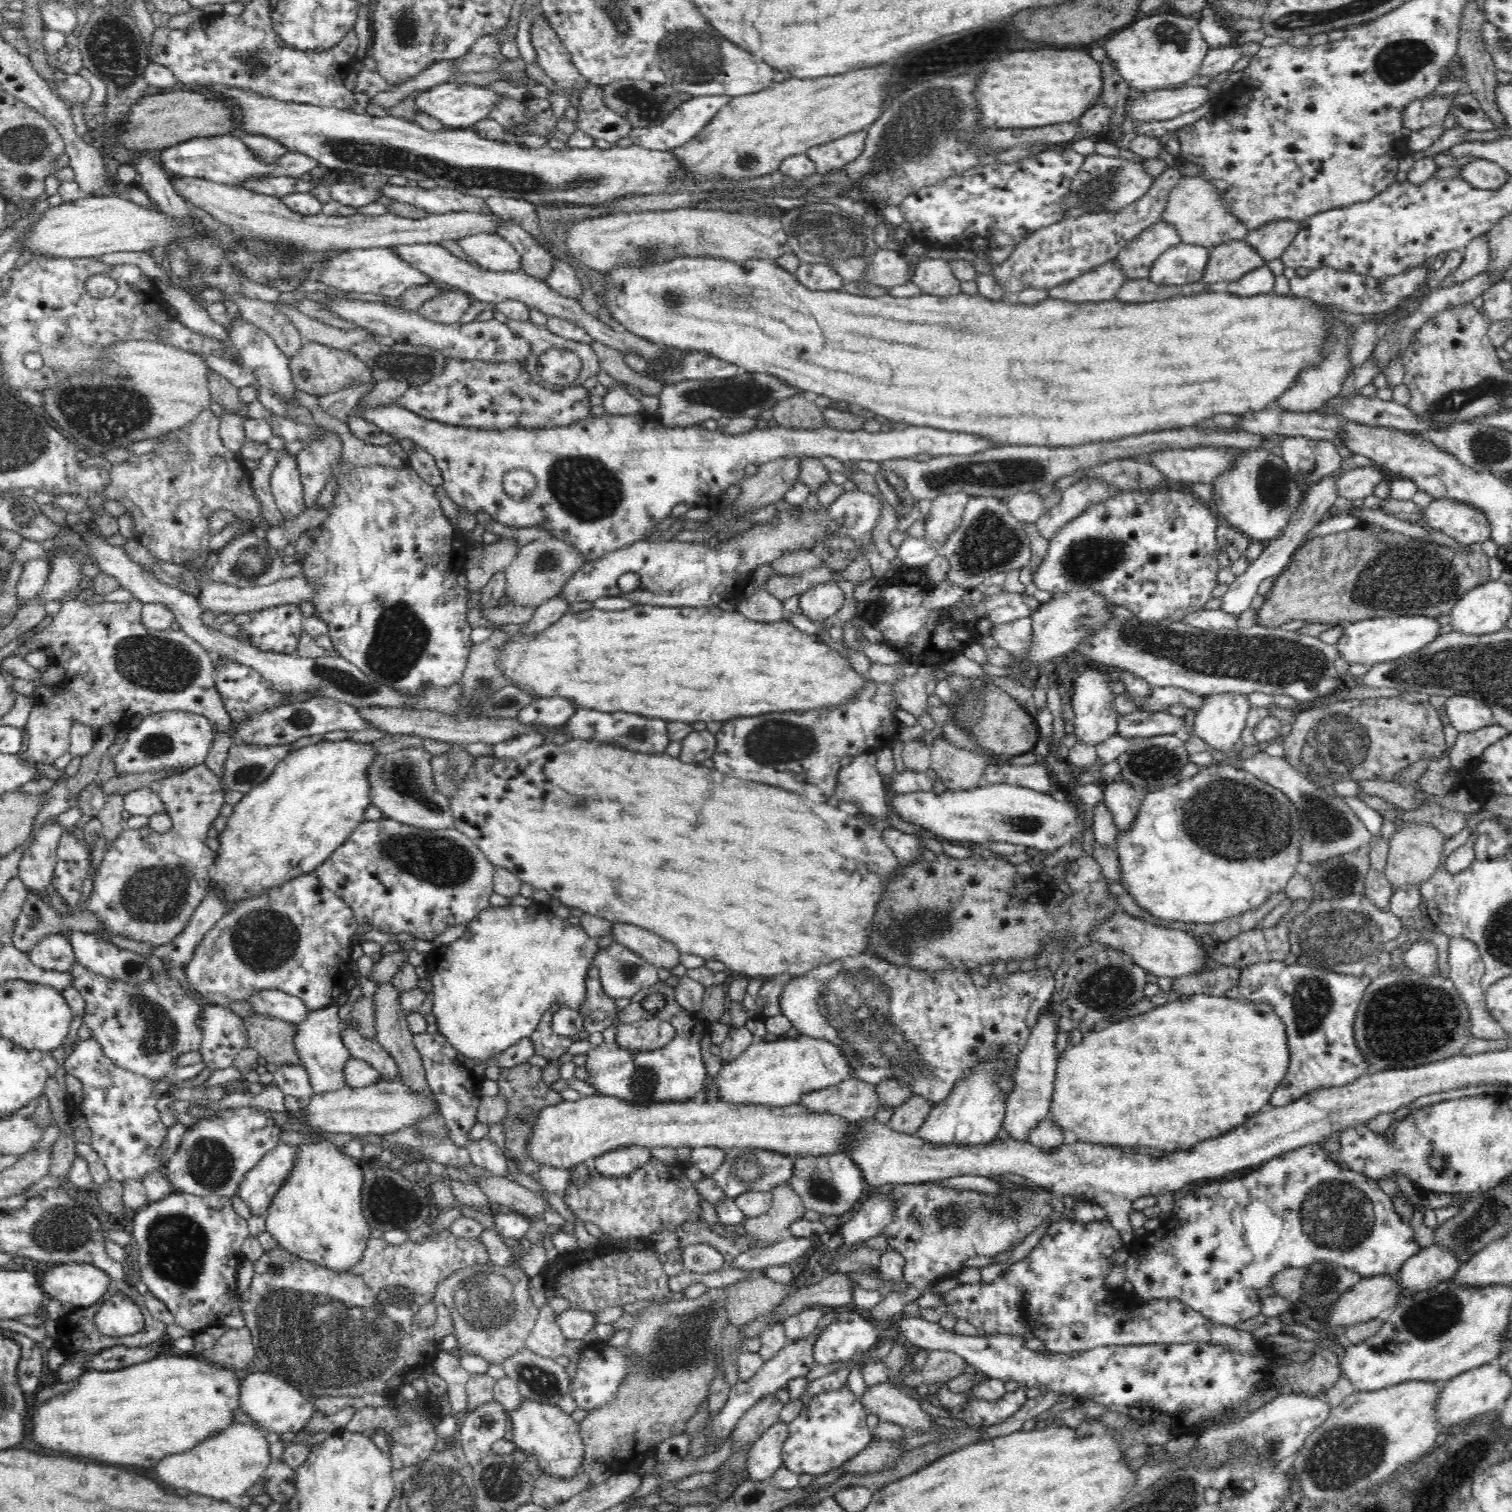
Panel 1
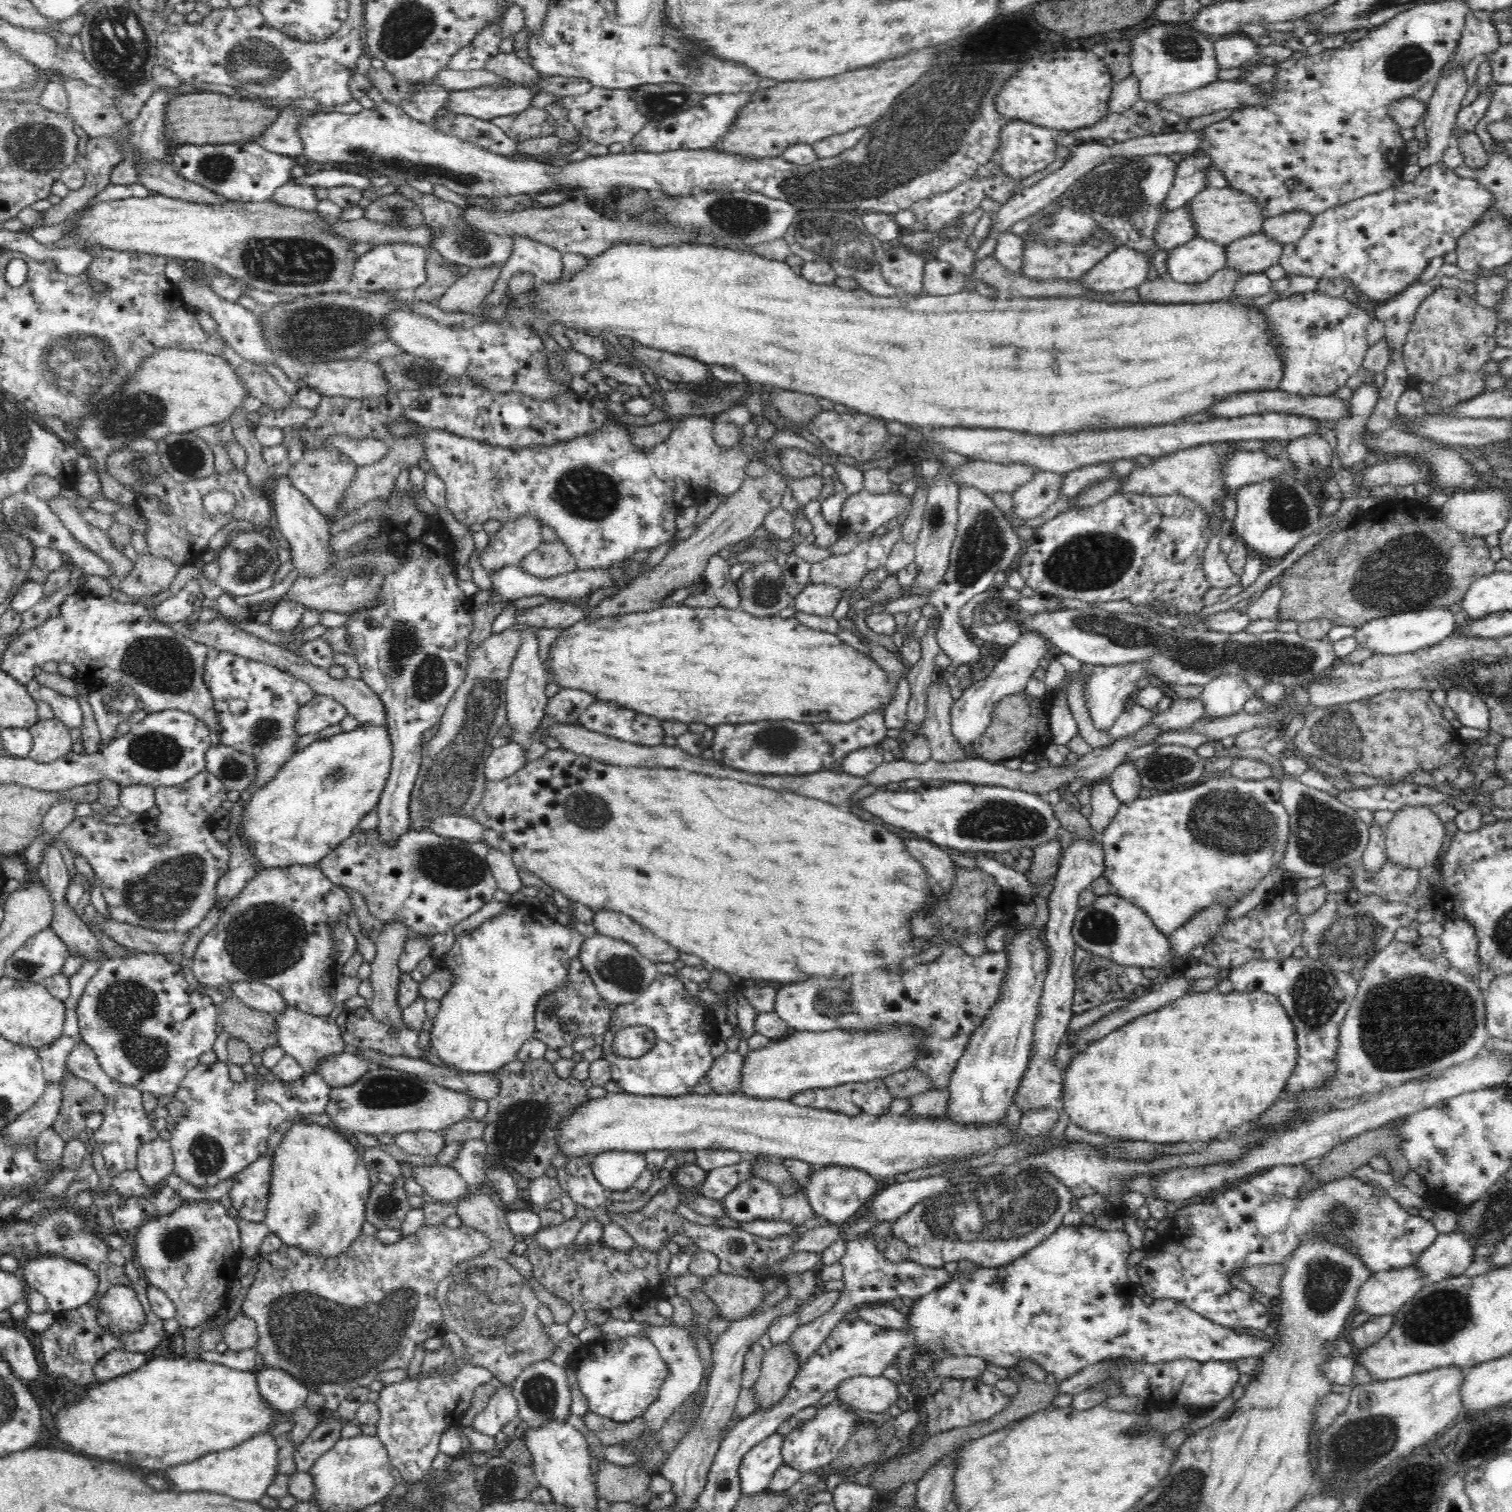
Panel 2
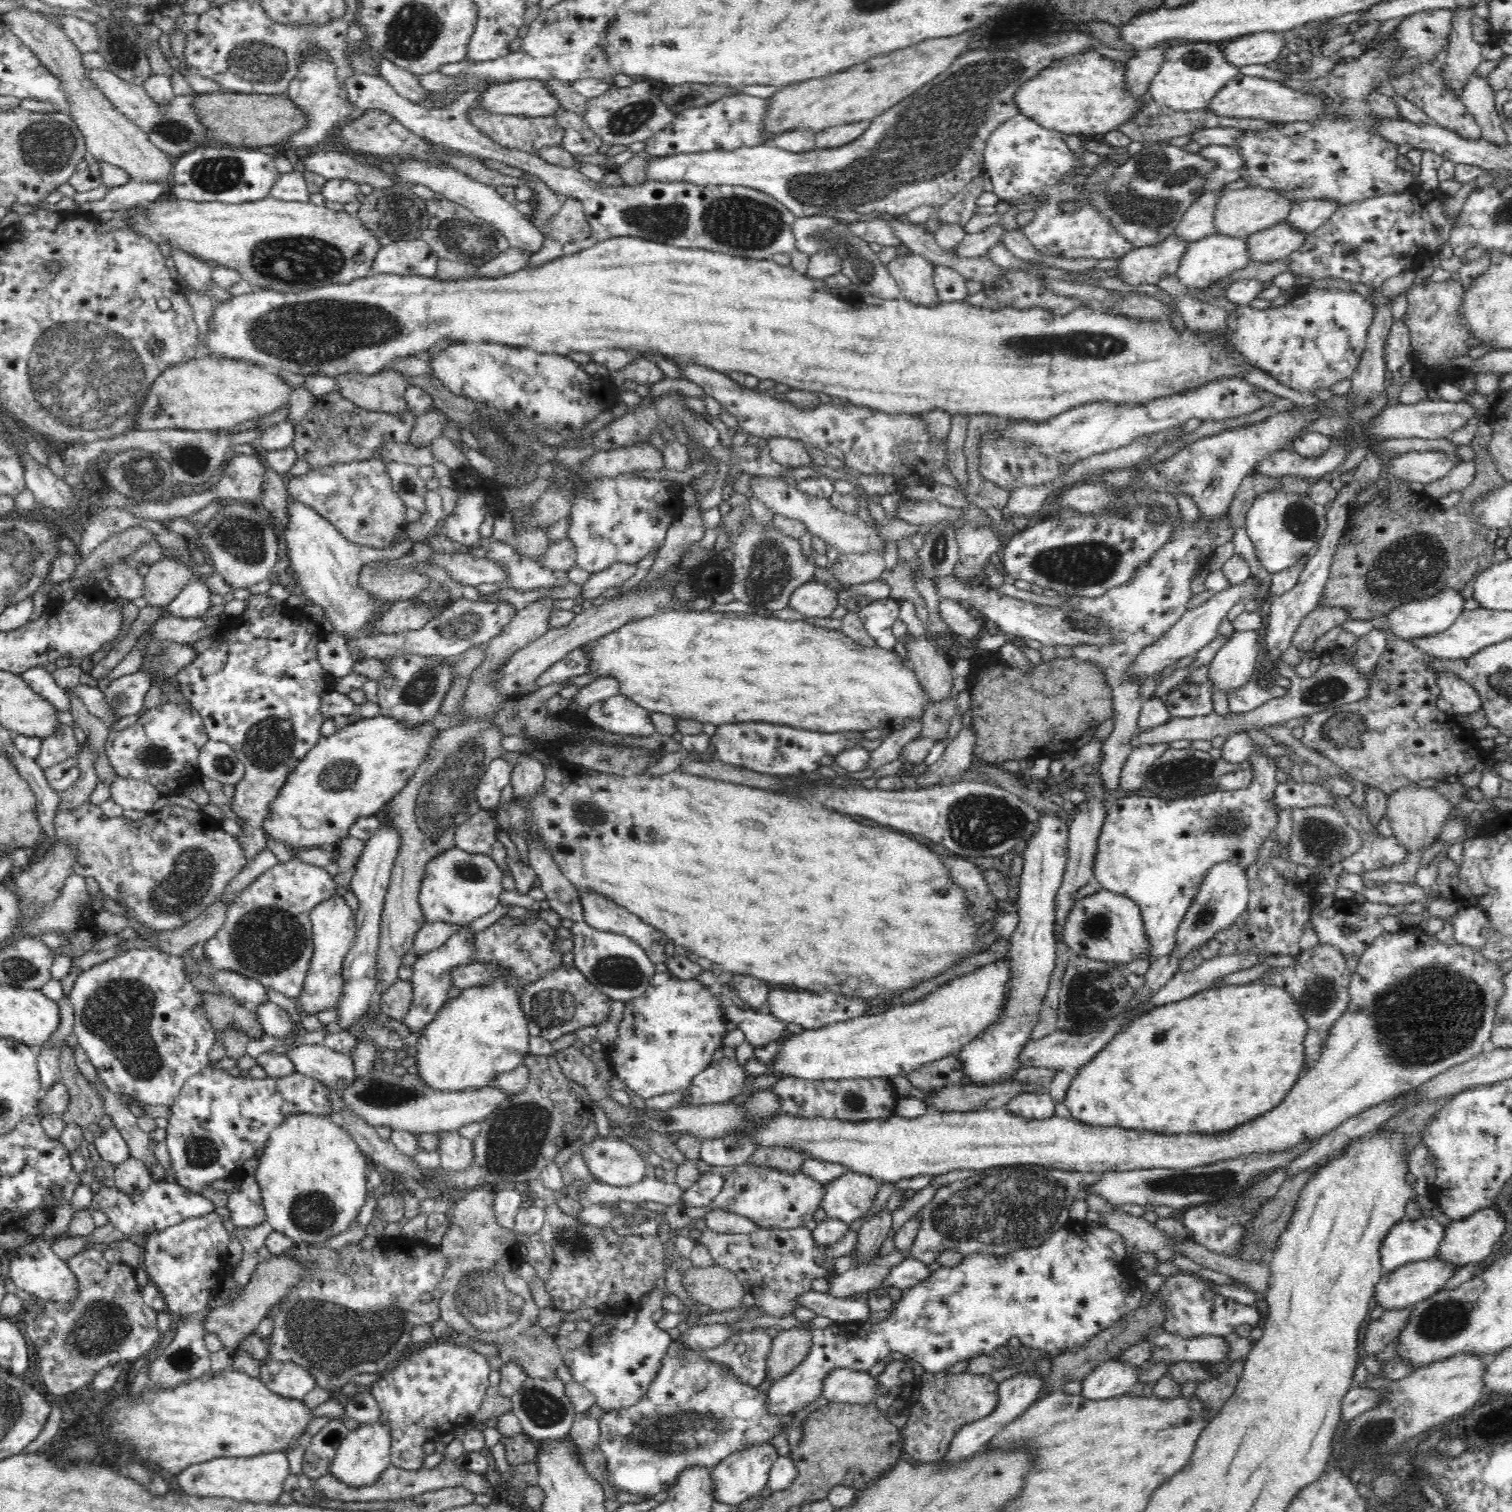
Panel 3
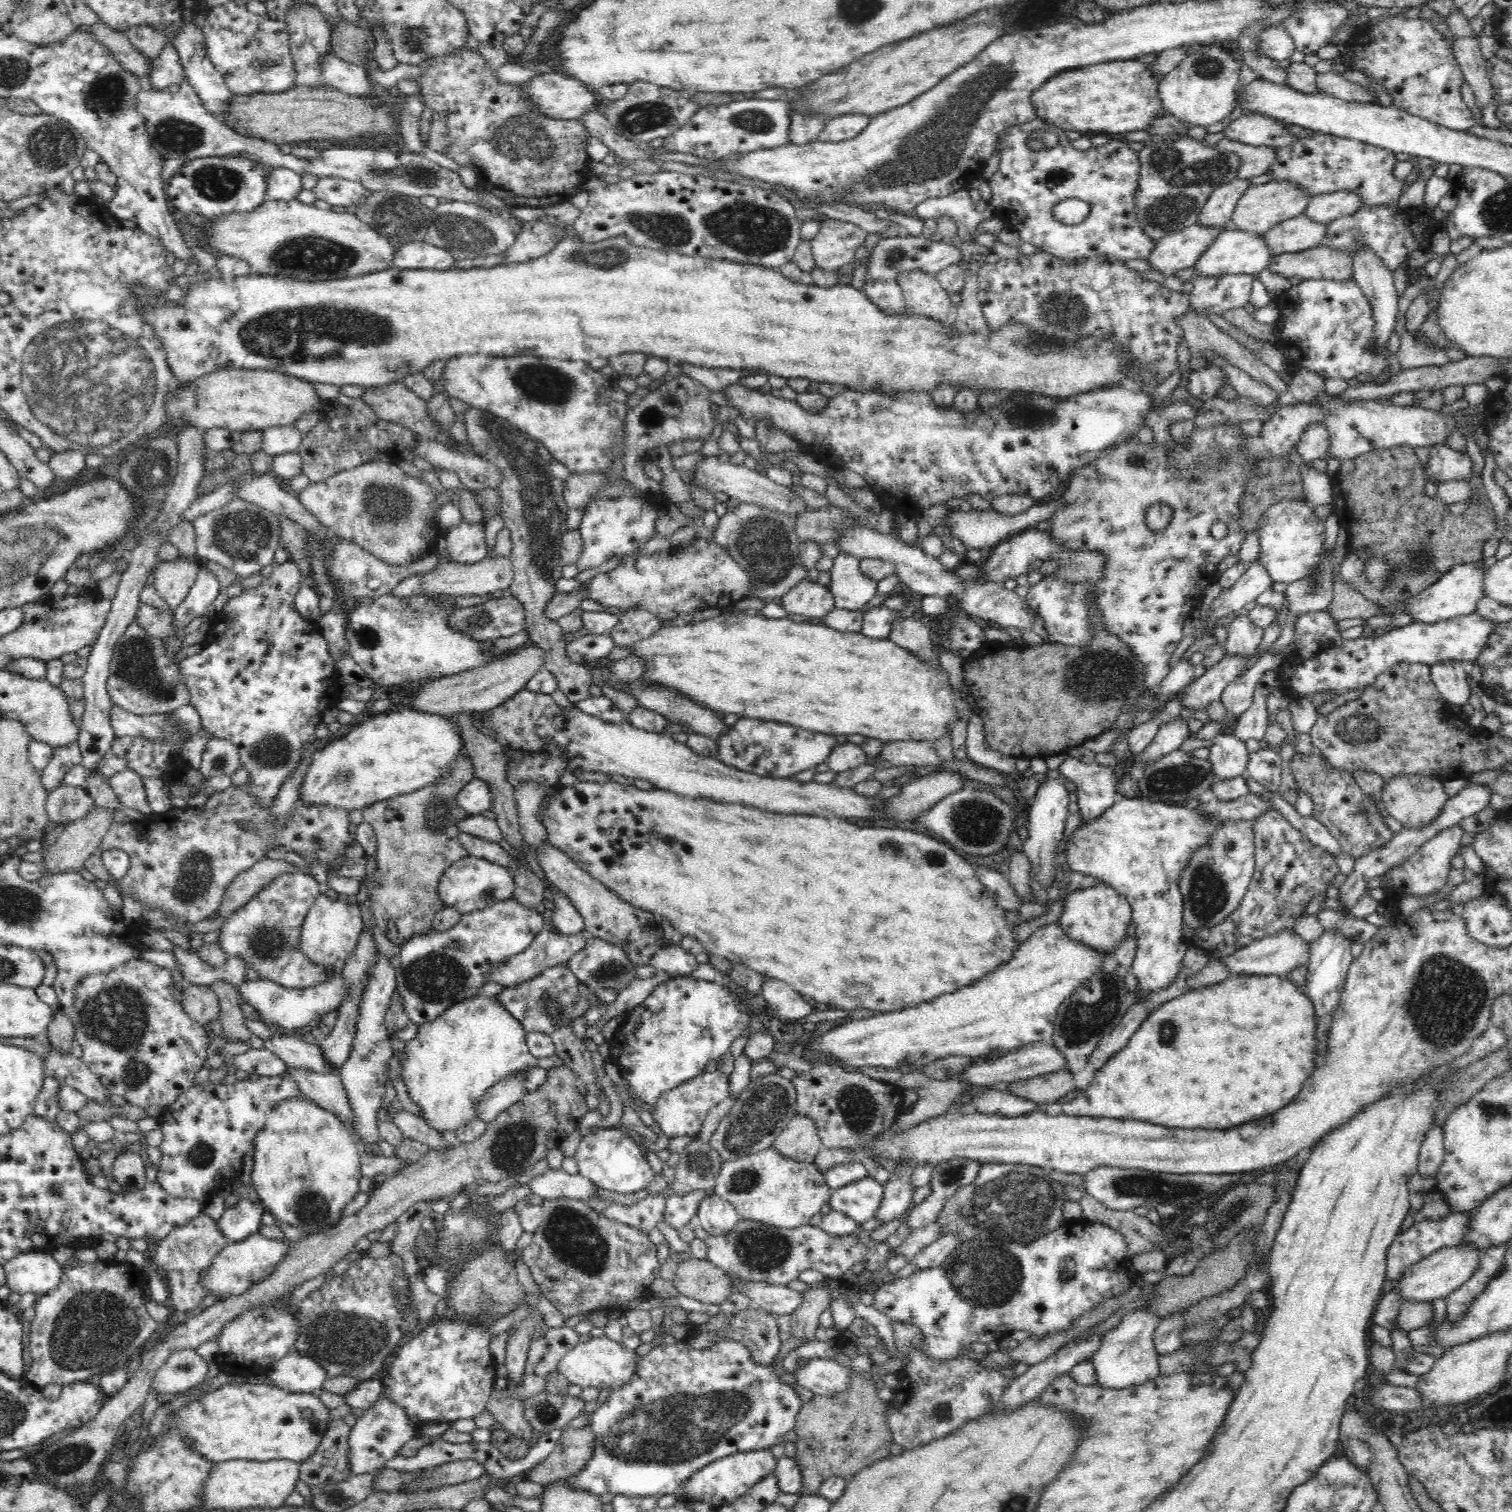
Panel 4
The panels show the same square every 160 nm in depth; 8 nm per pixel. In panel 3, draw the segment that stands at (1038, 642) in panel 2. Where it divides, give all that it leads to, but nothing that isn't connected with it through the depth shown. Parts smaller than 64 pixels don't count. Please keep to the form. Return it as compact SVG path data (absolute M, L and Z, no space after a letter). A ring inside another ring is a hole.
M972 727L961 730L959 735L948 743L937 761L916 775L917 789L929 789L964 780L965 772L976 761L973 755L974 742L976 735Z

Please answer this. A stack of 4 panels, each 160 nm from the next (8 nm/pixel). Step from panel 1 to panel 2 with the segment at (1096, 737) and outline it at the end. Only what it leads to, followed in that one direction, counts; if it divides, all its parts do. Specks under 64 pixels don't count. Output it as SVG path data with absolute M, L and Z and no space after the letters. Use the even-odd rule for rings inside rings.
M1149 660L1140 662L1124 662L1124 664L1095 665L1090 667L1091 677L1085 686L1085 706L1089 710L1090 717L1094 721L1096 730L1108 731L1117 718L1125 711L1124 703L1132 693L1137 692L1135 688L1139 682L1149 681L1151 670Z

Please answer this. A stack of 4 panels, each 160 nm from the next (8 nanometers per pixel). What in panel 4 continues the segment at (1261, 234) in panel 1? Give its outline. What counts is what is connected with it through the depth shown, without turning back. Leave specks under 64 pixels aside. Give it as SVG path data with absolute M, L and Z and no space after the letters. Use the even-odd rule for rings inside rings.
M1355 190L1320 193L1310 199L1305 213L1315 222L1332 222L1343 216L1352 216L1362 205L1363 198Z

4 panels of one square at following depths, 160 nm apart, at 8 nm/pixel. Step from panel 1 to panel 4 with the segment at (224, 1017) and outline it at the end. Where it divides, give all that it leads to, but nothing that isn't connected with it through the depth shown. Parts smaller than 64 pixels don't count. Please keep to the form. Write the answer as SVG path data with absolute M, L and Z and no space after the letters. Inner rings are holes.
M252 1075L248 1079L236 1080L233 1084L213 1084L208 1081L201 1086L194 1085L178 1096L161 1114L163 1140L158 1148L162 1158L157 1167L157 1183L169 1196L183 1200L198 1200L205 1206L213 1195L224 1192L241 1174L244 1156L252 1152L254 1136L262 1130L266 1122L266 1112L272 1110L280 1100L292 1096L301 1096L300 1089L296 1081L286 1075Z

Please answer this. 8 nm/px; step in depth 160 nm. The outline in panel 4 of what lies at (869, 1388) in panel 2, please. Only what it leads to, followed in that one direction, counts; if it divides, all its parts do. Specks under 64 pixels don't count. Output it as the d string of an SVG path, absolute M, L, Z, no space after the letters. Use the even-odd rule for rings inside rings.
M810 1358L798 1361L792 1374L798 1385L808 1388L814 1395L835 1396L850 1384L846 1367L834 1359Z

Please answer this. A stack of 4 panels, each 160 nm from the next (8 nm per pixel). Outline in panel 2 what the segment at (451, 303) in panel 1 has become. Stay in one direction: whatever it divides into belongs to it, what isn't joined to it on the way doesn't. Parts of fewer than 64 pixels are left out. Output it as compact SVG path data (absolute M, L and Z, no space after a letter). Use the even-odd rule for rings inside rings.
M503 266L469 268L439 300L444 312L472 312L492 292Z

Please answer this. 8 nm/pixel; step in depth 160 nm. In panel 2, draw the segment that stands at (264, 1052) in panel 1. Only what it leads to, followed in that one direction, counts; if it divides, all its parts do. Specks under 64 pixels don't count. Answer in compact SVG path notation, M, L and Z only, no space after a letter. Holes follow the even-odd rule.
M234 996L217 1004L217 1010L217 1022L224 1032L246 1041L254 1054L277 1044L273 1014L246 1006Z

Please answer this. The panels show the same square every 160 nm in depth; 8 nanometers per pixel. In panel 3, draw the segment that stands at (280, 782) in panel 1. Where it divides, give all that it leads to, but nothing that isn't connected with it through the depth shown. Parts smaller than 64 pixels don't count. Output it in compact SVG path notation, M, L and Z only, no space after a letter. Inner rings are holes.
M378 714L374 718L360 719L338 729L334 734L322 735L315 747L290 773L276 800L270 805L270 812L264 821L263 830L272 838L288 846L328 847L338 838L346 838L349 828L361 816L376 814L382 806L393 799L413 778L431 749L433 740L440 734L434 720L406 726L394 717Z

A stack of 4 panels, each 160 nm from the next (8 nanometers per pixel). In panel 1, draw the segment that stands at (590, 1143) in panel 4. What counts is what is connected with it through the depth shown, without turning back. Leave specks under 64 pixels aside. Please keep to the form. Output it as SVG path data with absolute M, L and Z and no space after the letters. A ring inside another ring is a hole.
M638 1146L622 1147L598 1156L591 1161L591 1165L602 1177L617 1179L636 1172L652 1157L651 1149Z

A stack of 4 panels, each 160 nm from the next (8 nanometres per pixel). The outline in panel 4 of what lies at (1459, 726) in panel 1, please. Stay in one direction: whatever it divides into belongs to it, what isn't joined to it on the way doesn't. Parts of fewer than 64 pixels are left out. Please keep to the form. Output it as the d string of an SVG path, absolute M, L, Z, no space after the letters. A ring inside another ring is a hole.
M1440 660L1429 666L1432 680L1448 705L1464 706L1470 698L1470 686L1466 680L1467 665L1458 660Z

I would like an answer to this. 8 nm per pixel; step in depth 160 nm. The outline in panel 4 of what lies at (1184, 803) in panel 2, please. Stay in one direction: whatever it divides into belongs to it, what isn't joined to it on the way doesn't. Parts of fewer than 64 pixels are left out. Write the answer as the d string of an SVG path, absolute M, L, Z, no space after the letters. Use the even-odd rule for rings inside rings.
M1262 746L1258 752L1249 755L1247 774L1254 777L1264 788L1270 792L1278 793L1282 780L1282 760L1274 746ZM1119 797L1110 808L1106 808L1098 818L1082 820L1068 839L1064 853L1067 865L1074 872L1095 876L1099 882L1115 888L1130 903L1133 924L1136 926L1138 948L1131 972L1136 977L1136 990L1140 996L1151 995L1167 989L1183 974L1183 960L1188 946L1187 932L1183 922L1183 898L1178 887L1180 870L1188 864L1190 854L1210 840L1218 821L1206 821L1193 804L1173 805L1162 801L1148 801L1142 798Z

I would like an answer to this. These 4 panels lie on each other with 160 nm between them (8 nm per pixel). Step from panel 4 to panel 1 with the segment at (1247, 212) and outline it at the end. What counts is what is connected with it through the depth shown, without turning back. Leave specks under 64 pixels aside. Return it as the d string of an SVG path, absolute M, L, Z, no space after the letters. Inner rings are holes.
M1186 177L1173 188L1162 219L1176 228L1181 243L1199 244L1206 248L1234 240L1245 240L1250 232L1249 228L1231 213L1229 204L1219 195L1215 184L1200 177Z

